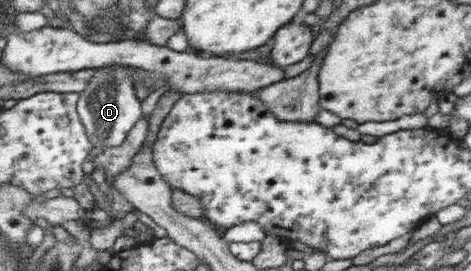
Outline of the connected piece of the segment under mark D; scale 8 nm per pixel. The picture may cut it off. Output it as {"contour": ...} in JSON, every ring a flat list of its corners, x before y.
{"contour":[[121,64,93,68,93,78,85,83,76,103,76,113,93,147,109,148,121,144,128,130,139,120,141,104,133,94,133,86,127,70]]}

